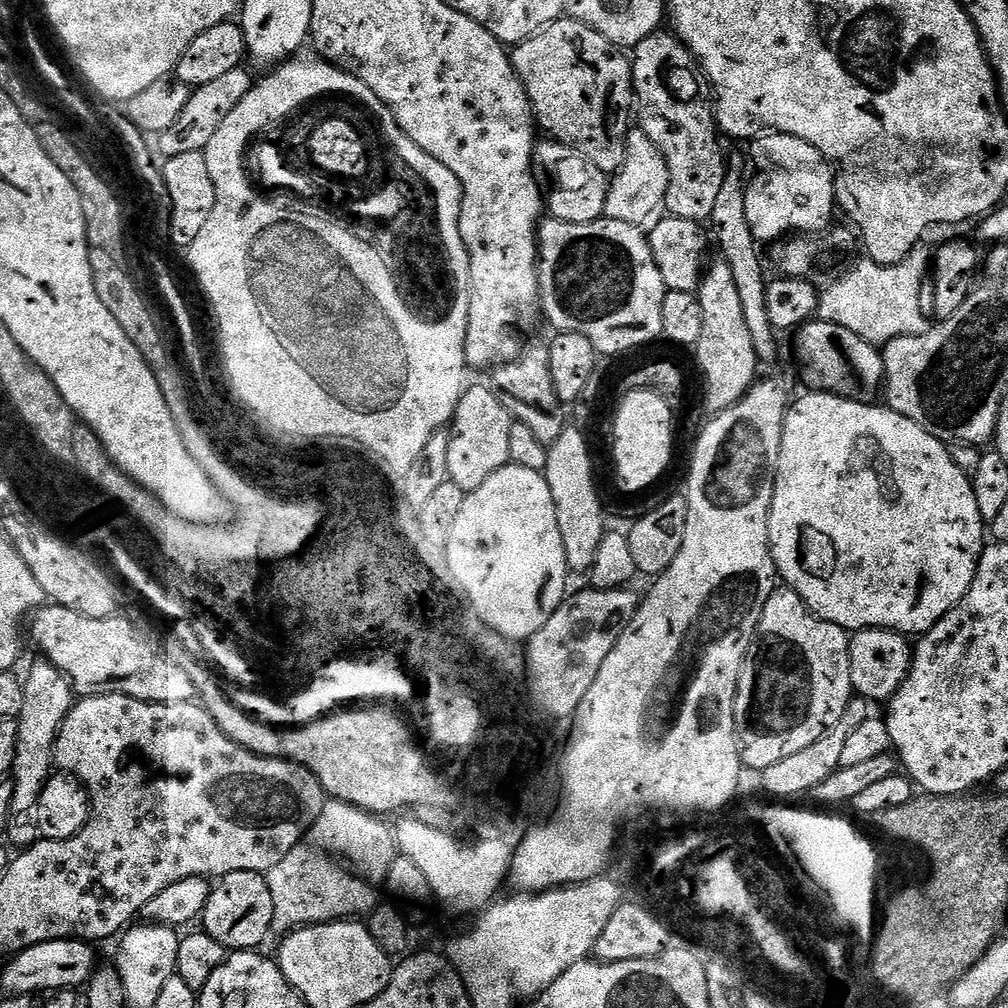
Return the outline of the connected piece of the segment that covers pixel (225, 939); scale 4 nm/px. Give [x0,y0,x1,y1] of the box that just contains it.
[202,872,274,952]

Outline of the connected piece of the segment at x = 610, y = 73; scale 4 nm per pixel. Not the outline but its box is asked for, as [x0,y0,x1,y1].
[511,18,634,174]

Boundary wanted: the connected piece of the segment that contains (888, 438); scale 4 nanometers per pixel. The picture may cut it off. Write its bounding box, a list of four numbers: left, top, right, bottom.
[768,391,986,638]

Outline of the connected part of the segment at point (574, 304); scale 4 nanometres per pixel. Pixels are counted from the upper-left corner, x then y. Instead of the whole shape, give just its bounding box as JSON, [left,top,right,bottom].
[538,218,669,357]

